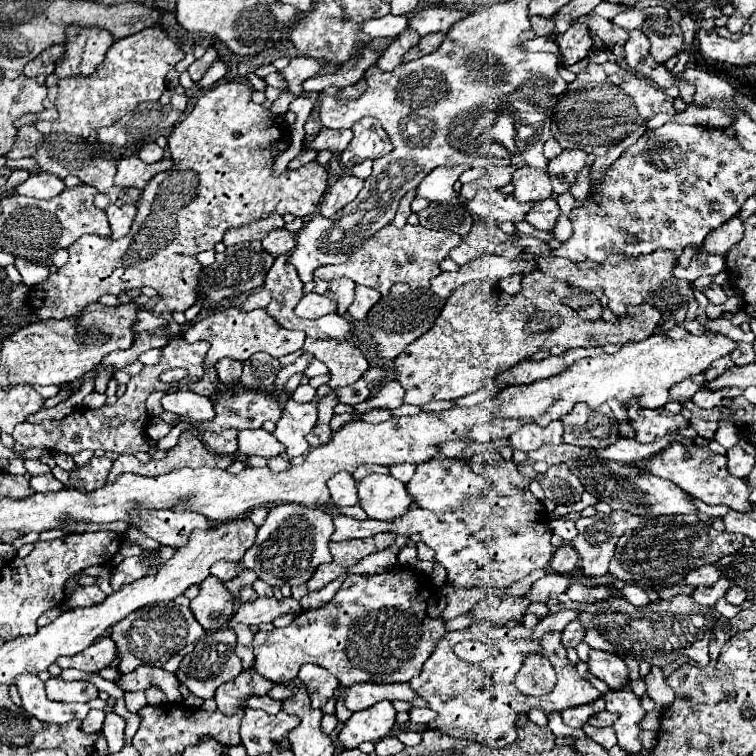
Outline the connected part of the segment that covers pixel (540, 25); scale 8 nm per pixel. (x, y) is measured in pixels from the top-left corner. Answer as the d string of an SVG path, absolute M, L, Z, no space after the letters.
M541 15L531 17L531 27L533 27L533 31L535 31L537 35L541 35L541 37L551 37L553 31L555 31L555 23L553 23L553 19L549 19L549 17L541 17Z

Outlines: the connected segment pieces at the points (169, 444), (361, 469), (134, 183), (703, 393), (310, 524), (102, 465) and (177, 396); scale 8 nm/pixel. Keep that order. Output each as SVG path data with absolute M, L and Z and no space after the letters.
M181 423L174 426L171 432L157 442L157 449L158 450L169 450L177 444L178 438L180 434L188 429L193 429L193 425L189 425L189 423Z
M359 465L359 467L353 471L353 477L359 481L363 475L369 475L369 473L389 473L389 467L379 467L379 465Z
M165 151L163 159L157 161L157 163L143 163L137 155L127 155L123 157L119 163L117 163L117 177L115 177L115 183L119 187L137 187L137 189L143 189L145 183L159 171L165 171L169 169L171 165L171 155L169 151Z
M702 388L695 393L692 400L701 408L711 409L715 406L720 406L723 398L734 398L742 395L742 393L743 390L738 388L726 388L718 391Z
M283 503L269 511L265 523L257 533L255 545L245 553L241 565L257 573L257 577L271 587L275 585L303 585L323 563L331 563L329 541L333 535L333 517L321 509Z
M93 457L87 465L83 465L79 469L73 467L69 475L71 475L71 479L83 481L85 487L93 487L95 485L95 489L99 489L99 487L105 485L105 479L109 475L111 465L113 465L113 461L107 459L107 457Z
M177 389L173 393L167 393L161 399L161 407L165 411L171 411L175 415L185 415L193 421L205 421L213 419L213 403L209 397L197 395L189 389Z

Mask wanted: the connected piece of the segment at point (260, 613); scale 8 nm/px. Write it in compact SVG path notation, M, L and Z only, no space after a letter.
M257 597L255 601L239 605L237 613L229 621L229 629L233 629L237 623L245 623L249 627L271 623L275 617L285 615L289 611L301 611L299 601L295 601L293 597L281 599L281 601L277 601L275 597Z

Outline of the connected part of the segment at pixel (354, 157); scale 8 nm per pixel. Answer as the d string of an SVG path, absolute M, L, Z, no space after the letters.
M363 117L351 129L353 129L353 139L347 145L347 149L341 153L341 163L345 167L355 167L365 159L375 161L393 149L385 129L375 117Z

